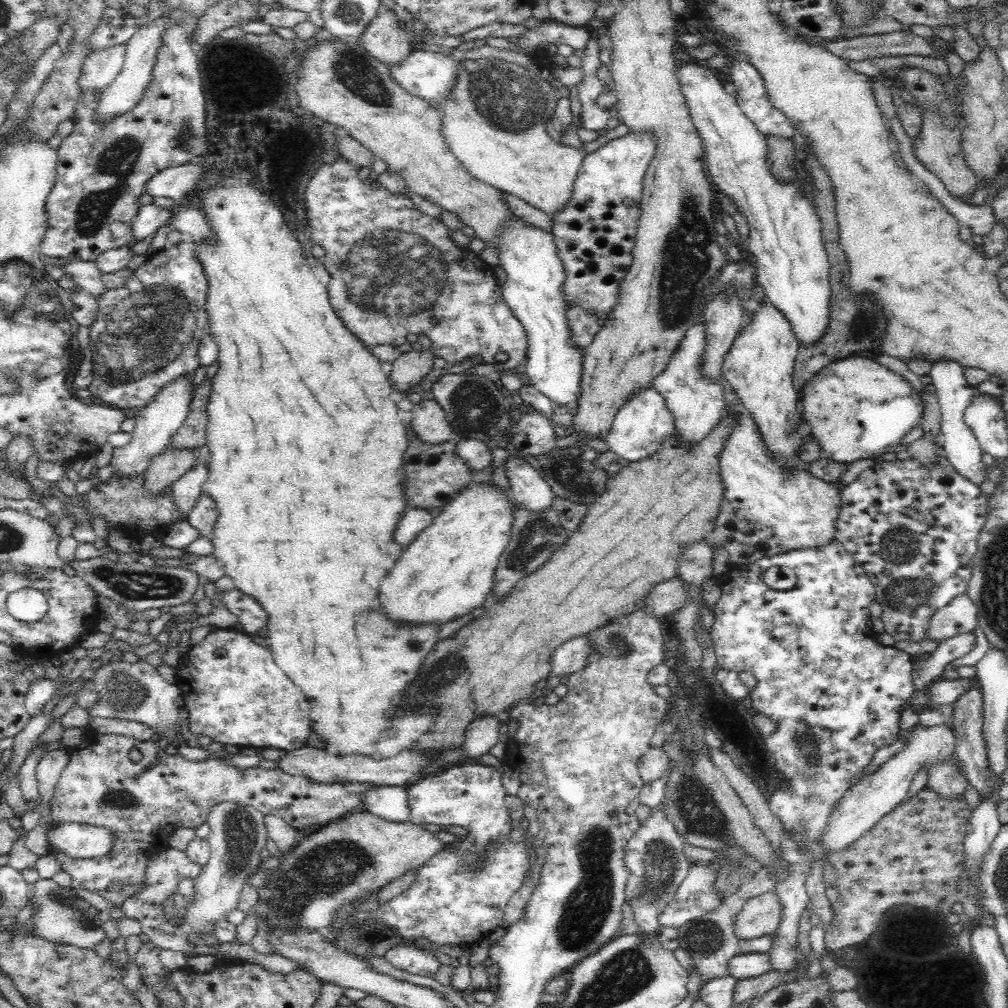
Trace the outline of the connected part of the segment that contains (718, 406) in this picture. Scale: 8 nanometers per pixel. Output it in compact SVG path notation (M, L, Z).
M700 322L686 332L666 369L652 384L665 398L666 406L674 417L674 436L680 439L680 444L688 447L701 442L718 424L718 420L723 416L725 390L728 387L723 378L710 380L704 377L700 369L703 366L703 349L707 345L706 328L706 323Z

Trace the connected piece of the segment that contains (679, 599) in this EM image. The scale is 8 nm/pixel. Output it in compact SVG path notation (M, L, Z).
M678 578L657 584L645 598L645 603L640 606L649 610L654 616L662 616L678 611L687 602L687 585Z

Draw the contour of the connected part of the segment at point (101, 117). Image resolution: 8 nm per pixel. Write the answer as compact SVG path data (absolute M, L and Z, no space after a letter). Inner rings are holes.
M181 5L162 16L151 20L143 21L142 25L131 38L127 40L125 61L123 71L103 90L98 104L98 110L95 112L96 122L110 122L112 118L130 111L142 98L142 92L146 88L146 84L150 82L150 74L152 66L156 62L158 49L161 47L163 34L166 29L172 25L182 26L185 28L186 22L194 20L193 14L187 12Z

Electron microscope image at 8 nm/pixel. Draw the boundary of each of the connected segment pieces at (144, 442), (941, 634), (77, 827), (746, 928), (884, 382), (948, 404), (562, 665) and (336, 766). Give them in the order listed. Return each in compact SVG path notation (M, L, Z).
M181 377L166 385L149 401L148 405L139 407L132 418L135 422L134 432L131 433L132 441L124 448L116 448L109 462L115 476L134 478L142 474L157 454L162 454L171 447L172 438L178 434L190 412L194 390L196 386L193 385L193 379Z
M964 592L932 615L926 639L943 641L956 634L974 631L976 626L977 606Z
M62 823L46 830L47 840L68 858L101 858L115 848L109 830L83 823Z
M770 891L746 901L736 916L735 935L742 939L760 938L774 933L782 922L782 903L775 891Z
M852 354L832 362L803 387L802 419L812 424L811 437L818 443L823 458L837 463L851 463L869 456L879 456L900 447L902 439L922 418L921 394L904 377L882 367L878 361Z
M943 360L932 363L929 375L932 377L931 383L936 388L935 395L940 405L942 428L940 449L942 449L942 454L962 476L978 485L986 478L984 463L980 457L982 456L982 450L972 430L964 424L964 419L962 419L962 416L964 416L963 410L970 404L972 394L977 392L977 387L973 387L964 379L963 367L955 361Z
M586 635L571 638L568 642L561 644L557 649L554 649L552 660L550 663L550 672L546 678L550 676L558 676L565 681L568 676L574 674L574 671L582 670L586 666L586 658L590 654L590 639Z
M300 747L286 751L276 760L277 765L285 771L285 774L305 776L314 783L370 783L376 787L403 787L415 775L419 775L419 771L430 762L431 757L427 756L426 752L411 748L387 759L373 759L361 754L329 755L325 750L315 747Z

